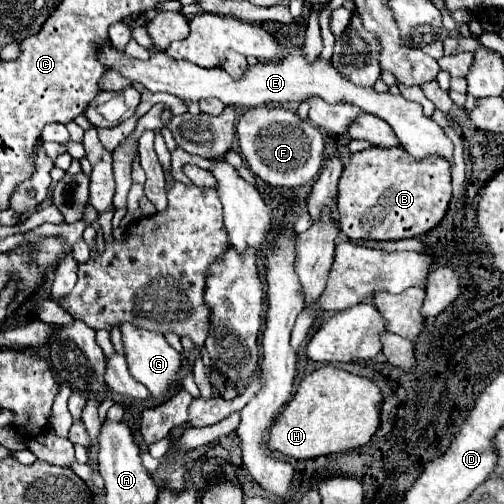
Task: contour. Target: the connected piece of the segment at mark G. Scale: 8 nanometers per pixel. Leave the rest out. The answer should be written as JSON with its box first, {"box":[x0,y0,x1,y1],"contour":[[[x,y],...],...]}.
{"box":[119,323,181,399],"contour":[[[121,323],[119,331],[121,331],[121,341],[125,347],[125,359],[127,359],[131,375],[135,375],[135,379],[139,383],[143,383],[155,399],[165,399],[169,395],[169,391],[181,379],[181,357],[179,357],[179,353],[157,331],[147,331],[147,329],[135,327],[131,323]]]}

